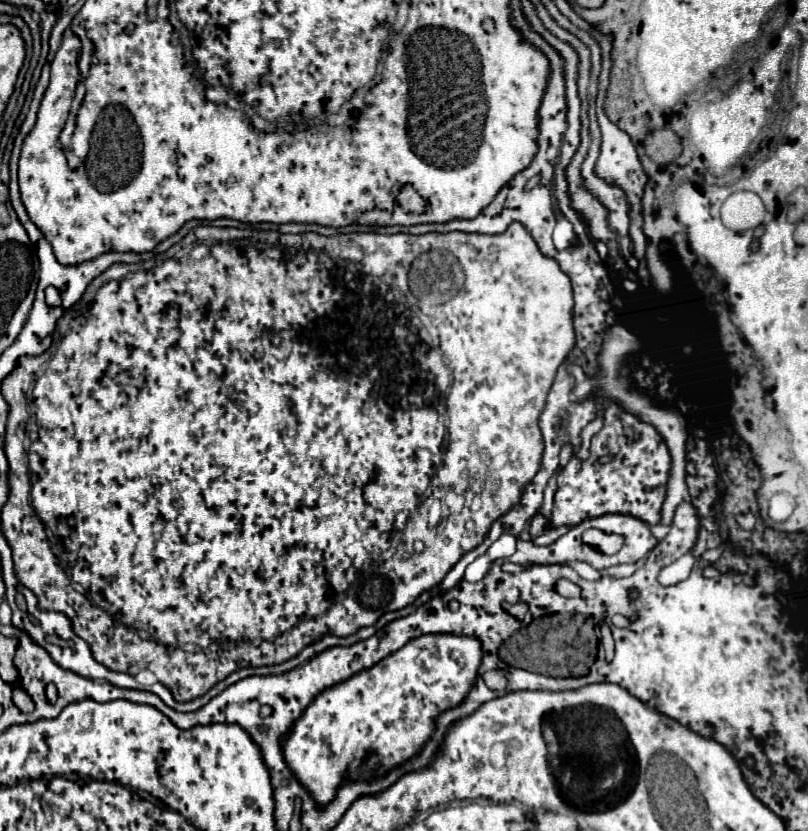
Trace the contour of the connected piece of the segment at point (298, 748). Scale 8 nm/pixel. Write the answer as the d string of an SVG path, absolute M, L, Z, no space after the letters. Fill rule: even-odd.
M419 636L399 648L399 652L379 660L379 664L365 668L363 672L357 672L331 688L325 688L281 738L281 748L289 770L319 808L325 808L331 800L335 800L337 790L345 782L371 782L373 778L387 776L387 772L423 750L435 732L435 716L447 708L455 708L455 704L471 692L481 660L483 648L479 648L479 640L475 640L475 636Z

